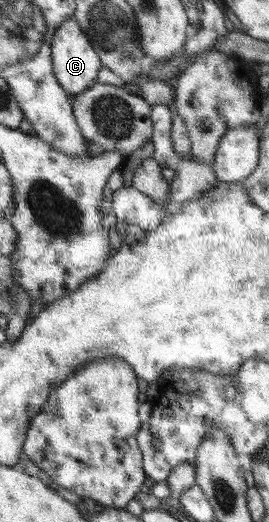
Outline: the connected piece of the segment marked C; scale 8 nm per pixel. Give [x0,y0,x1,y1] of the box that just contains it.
[51,17,102,96]

